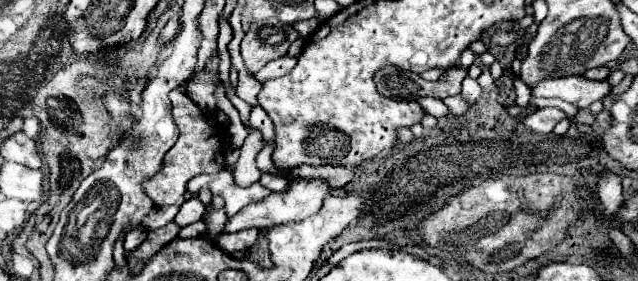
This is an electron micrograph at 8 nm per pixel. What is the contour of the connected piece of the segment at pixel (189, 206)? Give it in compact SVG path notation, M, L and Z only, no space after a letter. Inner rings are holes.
M190 197L190 199L180 207L180 213L176 215L174 221L176 221L180 227L186 227L186 225L190 225L190 223L194 223L194 221L200 221L202 215L204 215L204 211L206 211L206 205L204 205L198 197Z

